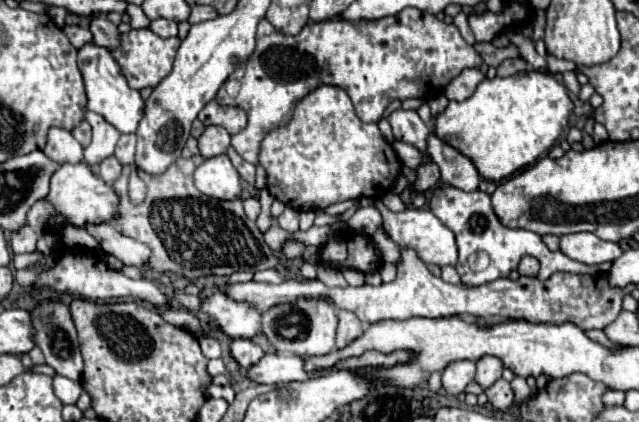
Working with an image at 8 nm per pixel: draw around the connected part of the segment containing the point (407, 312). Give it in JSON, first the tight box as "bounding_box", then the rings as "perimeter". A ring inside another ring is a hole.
{"bounding_box":[223,248,623,330],"perimeter":[[[401,248],[401,262],[397,264],[397,276],[389,284],[361,284],[347,288],[333,288],[323,284],[321,280],[287,280],[281,284],[265,284],[265,282],[247,282],[247,284],[231,284],[223,286],[233,300],[249,300],[255,302],[261,312],[273,308],[275,304],[291,304],[295,300],[327,300],[329,304],[349,310],[357,314],[363,322],[379,322],[379,320],[407,320],[413,316],[437,318],[437,316],[453,316],[453,314],[469,314],[481,320],[527,320],[527,322],[573,322],[583,330],[603,330],[611,324],[619,312],[623,310],[623,288],[615,288],[609,284],[607,274],[571,274],[571,272],[555,272],[547,280],[539,280],[537,276],[519,276],[519,280],[499,278],[481,286],[465,286],[465,284],[447,284],[441,278],[433,276],[425,262],[419,260],[413,248]]]}

